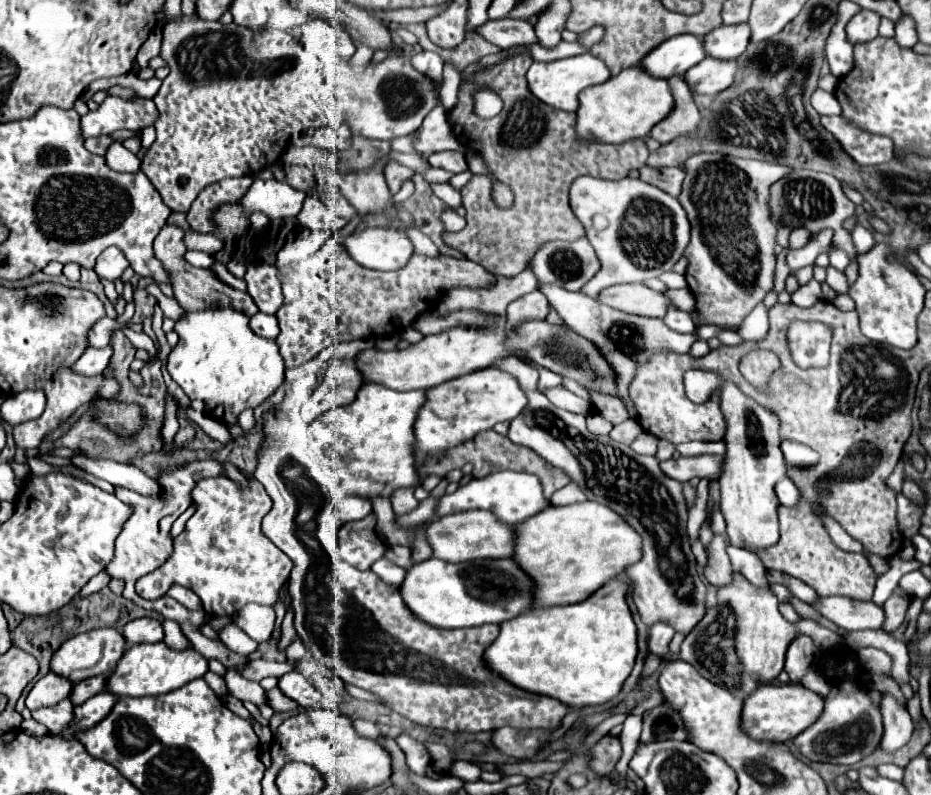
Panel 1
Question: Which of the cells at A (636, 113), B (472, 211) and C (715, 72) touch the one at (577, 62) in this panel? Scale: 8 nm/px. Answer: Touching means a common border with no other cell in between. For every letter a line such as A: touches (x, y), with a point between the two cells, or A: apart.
A: touches (589, 86)
B: touches (540, 99)
C: apart

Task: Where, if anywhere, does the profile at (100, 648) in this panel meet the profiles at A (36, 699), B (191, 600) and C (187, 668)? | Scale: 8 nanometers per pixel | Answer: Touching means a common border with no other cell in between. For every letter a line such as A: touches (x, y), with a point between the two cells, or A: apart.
A: touches (62, 676)
B: apart
C: touches (118, 661)

